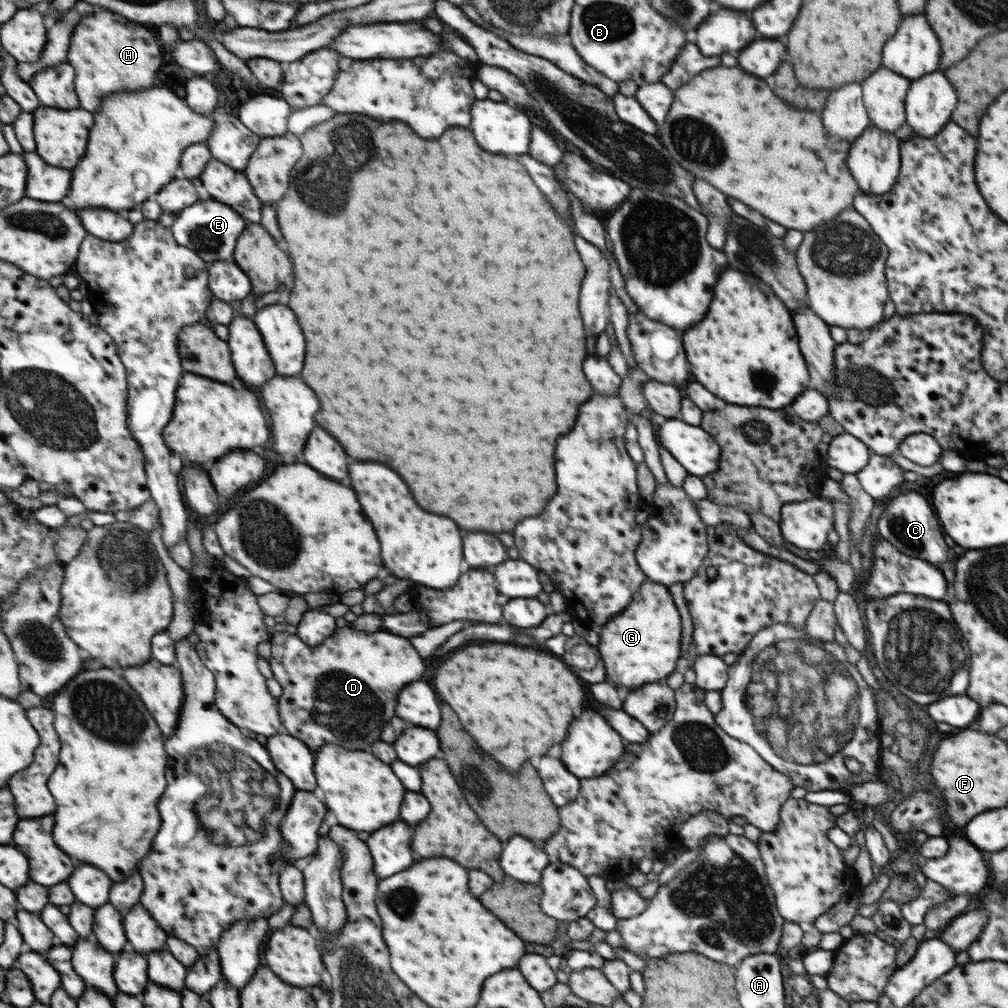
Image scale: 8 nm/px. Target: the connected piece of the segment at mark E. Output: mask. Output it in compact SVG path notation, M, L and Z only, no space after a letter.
M214 198L198 201L186 210L180 211L172 228L180 244L187 245L200 253L208 263L218 261L236 262L236 252L240 237L247 230L249 222L232 205Z

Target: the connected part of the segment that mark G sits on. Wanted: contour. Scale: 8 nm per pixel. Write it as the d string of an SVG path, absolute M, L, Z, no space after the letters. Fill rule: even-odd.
M647 580L639 588L638 594L631 600L630 606L615 615L616 620L610 620L604 630L600 632L600 654L606 664L606 676L612 680L618 688L630 691L646 683L663 681L676 670L678 658L680 658L680 642L682 642L682 624L680 624L680 612L668 592L668 587L655 581Z

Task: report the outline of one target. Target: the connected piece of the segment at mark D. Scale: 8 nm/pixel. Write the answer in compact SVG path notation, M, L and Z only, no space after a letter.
M352 624L339 628L334 636L320 646L304 642L299 633L275 631L270 640L272 654L269 662L275 678L284 688L279 698L283 721L291 736L306 740L315 753L326 744L342 744L352 750L370 750L374 742L380 740L382 728L392 716L396 716L396 698L406 684L422 678L426 666L418 656L416 648L410 644L408 637L380 630L367 633L356 630Z

